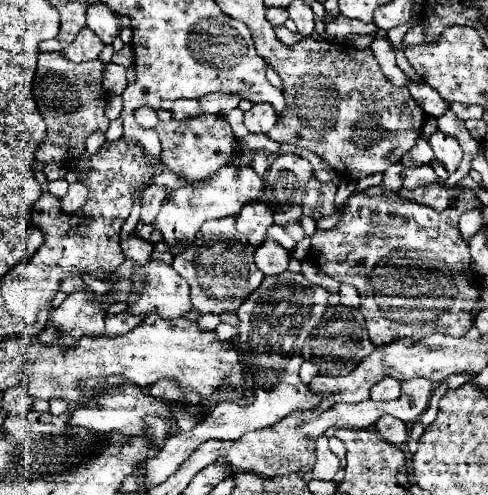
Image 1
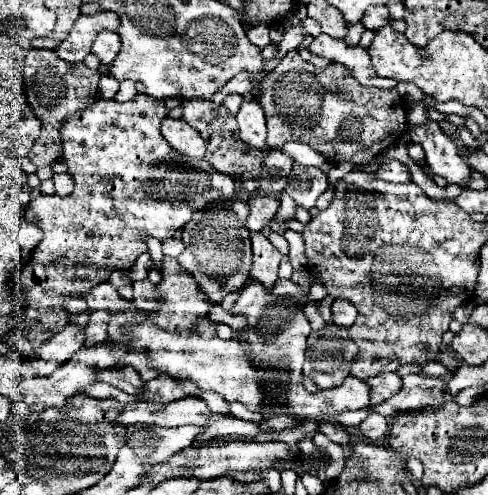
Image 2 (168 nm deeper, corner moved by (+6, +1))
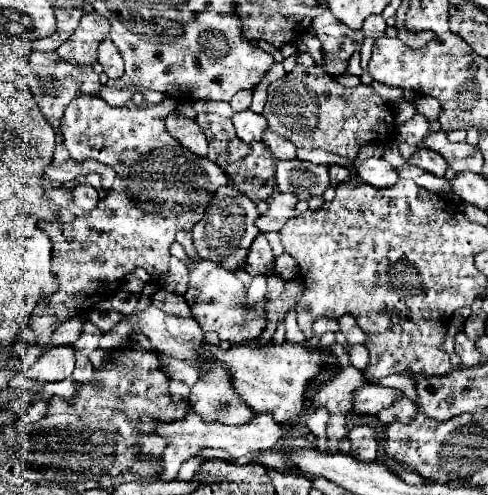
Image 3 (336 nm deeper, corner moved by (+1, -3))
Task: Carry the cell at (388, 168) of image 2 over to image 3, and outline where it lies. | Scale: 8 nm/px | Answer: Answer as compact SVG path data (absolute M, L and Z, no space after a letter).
M355 158L349 162L355 168L357 176L375 188L387 188L399 180L399 176L395 176L395 170L391 168L391 164L385 162L383 158L367 158L367 160Z

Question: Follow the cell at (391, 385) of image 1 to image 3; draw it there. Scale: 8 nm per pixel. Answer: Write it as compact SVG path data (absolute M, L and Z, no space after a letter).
M403 398L403 400L399 400L397 404L393 404L389 410L385 410L387 412L387 422L385 424L391 424L391 422L411 422L413 420L413 416L415 416L415 412L417 410L413 410L413 402L411 400L407 400L407 398Z

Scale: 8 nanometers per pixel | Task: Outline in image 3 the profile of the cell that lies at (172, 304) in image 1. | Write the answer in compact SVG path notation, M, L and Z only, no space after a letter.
M203 260L191 264L191 286L185 300L203 332L215 332L221 340L241 344L259 338L259 334L265 330L265 298L255 304L247 302L247 288L243 282L239 282L233 272L227 272L213 262Z

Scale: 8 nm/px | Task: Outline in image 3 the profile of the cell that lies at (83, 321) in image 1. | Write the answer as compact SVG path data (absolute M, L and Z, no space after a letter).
M53 346L37 360L23 376L17 373L9 382L9 387L34 391L49 382L61 382L71 378L75 367L73 346Z

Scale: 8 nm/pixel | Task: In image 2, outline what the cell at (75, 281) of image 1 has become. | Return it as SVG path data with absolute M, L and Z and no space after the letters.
M102 282L98 286L94 286L90 292L78 296L82 298L90 310L110 310L110 312L118 312L118 310L128 310L132 308L132 302L122 300L116 292L116 288L112 288L108 282Z

